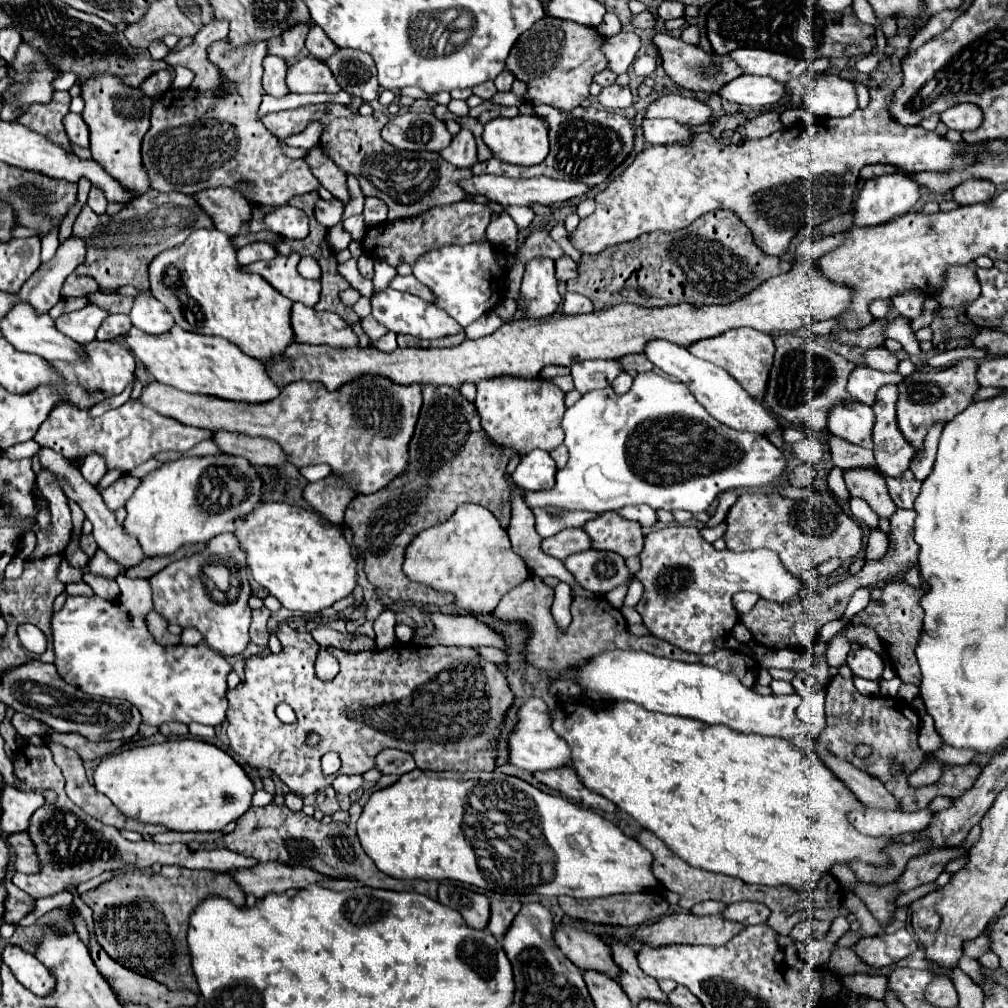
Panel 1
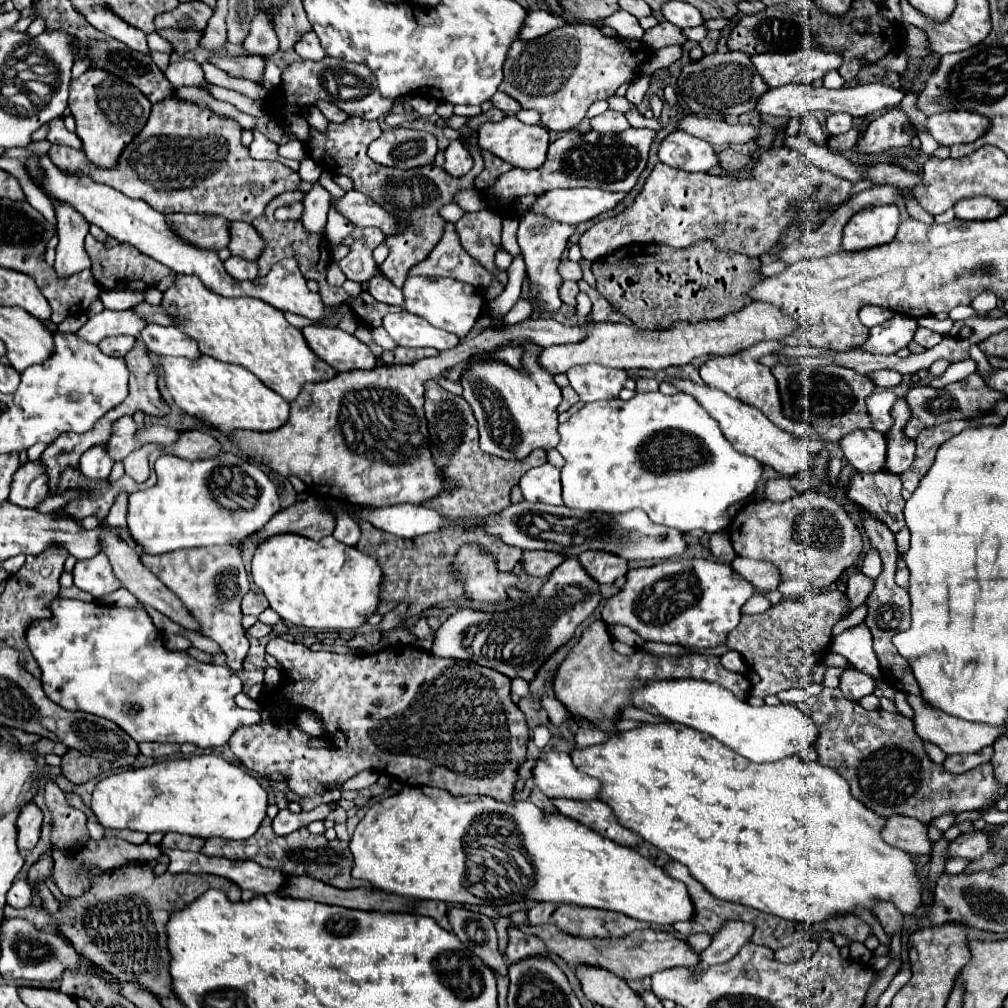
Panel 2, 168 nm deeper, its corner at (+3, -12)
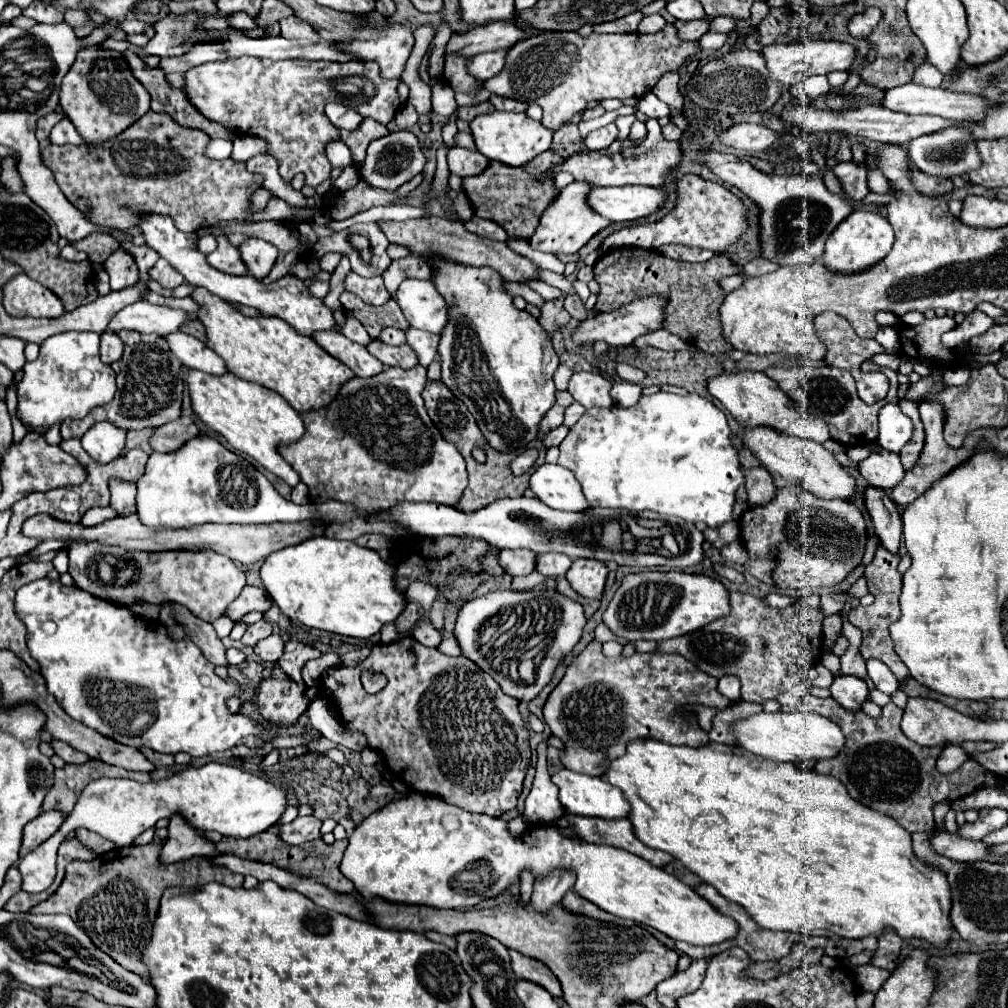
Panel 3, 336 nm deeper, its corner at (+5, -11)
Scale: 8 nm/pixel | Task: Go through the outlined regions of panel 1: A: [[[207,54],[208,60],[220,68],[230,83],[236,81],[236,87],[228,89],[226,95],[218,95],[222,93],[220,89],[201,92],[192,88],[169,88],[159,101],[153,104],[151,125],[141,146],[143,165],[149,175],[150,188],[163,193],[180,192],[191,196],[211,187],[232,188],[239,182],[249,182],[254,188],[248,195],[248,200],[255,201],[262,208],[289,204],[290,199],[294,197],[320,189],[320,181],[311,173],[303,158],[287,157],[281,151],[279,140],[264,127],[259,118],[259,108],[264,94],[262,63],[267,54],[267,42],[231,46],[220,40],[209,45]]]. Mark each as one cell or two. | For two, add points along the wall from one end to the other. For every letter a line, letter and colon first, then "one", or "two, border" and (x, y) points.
A: one

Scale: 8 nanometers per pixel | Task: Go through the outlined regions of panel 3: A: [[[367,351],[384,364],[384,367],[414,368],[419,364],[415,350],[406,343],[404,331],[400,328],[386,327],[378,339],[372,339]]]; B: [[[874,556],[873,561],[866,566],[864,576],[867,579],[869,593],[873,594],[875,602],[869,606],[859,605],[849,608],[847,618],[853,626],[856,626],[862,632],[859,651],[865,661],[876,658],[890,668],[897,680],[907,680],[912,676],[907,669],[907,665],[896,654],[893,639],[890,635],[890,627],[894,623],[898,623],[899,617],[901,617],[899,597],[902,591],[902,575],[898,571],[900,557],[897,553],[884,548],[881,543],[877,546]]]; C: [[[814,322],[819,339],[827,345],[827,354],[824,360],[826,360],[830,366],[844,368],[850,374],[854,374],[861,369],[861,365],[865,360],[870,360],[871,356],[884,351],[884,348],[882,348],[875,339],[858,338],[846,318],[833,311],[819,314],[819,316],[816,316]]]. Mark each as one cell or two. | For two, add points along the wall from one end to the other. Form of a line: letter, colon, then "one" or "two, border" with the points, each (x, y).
A: two, border (378, 339), (390, 345), (405, 343)
B: one
C: one

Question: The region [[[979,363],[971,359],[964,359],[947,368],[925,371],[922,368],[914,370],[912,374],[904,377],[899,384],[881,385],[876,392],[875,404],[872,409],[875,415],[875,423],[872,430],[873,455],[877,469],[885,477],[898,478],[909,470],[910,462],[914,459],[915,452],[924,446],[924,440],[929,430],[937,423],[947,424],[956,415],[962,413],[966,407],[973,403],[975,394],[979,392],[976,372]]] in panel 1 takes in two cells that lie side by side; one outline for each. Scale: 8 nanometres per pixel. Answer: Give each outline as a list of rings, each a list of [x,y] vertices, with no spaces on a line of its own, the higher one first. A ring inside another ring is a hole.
[[[966,358],[938,370],[925,371],[919,368],[897,384],[898,397],[895,406],[897,424],[905,441],[914,447],[915,452],[924,446],[924,440],[933,425],[949,423],[973,403],[975,394],[979,392],[976,379],[978,366],[979,363]]]
[[[897,384],[881,385],[872,409],[875,423],[872,430],[873,455],[877,469],[885,477],[898,478],[909,470],[915,450],[904,436],[896,419]]]

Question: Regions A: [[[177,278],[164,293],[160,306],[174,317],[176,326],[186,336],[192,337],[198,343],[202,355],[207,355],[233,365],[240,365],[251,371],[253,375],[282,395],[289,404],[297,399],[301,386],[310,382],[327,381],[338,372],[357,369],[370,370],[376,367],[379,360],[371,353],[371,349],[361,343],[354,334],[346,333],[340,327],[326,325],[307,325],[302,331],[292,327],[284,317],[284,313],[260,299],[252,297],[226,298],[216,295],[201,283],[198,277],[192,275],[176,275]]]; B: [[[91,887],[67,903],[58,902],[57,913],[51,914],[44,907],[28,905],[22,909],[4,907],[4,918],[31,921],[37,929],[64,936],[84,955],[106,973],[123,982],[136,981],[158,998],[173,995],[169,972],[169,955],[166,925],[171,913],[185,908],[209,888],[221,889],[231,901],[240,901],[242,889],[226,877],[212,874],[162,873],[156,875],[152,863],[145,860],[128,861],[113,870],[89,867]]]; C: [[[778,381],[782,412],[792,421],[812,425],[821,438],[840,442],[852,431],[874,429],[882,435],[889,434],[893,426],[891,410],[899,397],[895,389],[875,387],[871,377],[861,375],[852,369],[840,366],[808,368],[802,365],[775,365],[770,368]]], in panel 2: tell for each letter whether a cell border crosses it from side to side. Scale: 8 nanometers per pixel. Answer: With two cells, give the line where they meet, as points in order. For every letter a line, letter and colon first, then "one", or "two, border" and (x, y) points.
A: two, border (302, 331), (306, 344), (338, 371)
B: one
C: two, border (876, 388), (865, 402), (870, 421), (874, 427)

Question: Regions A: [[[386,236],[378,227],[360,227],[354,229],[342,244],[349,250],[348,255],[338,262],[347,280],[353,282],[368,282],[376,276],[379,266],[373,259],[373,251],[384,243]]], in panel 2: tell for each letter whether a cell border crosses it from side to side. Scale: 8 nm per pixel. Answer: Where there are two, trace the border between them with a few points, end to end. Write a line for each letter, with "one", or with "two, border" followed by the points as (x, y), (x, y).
A: one

